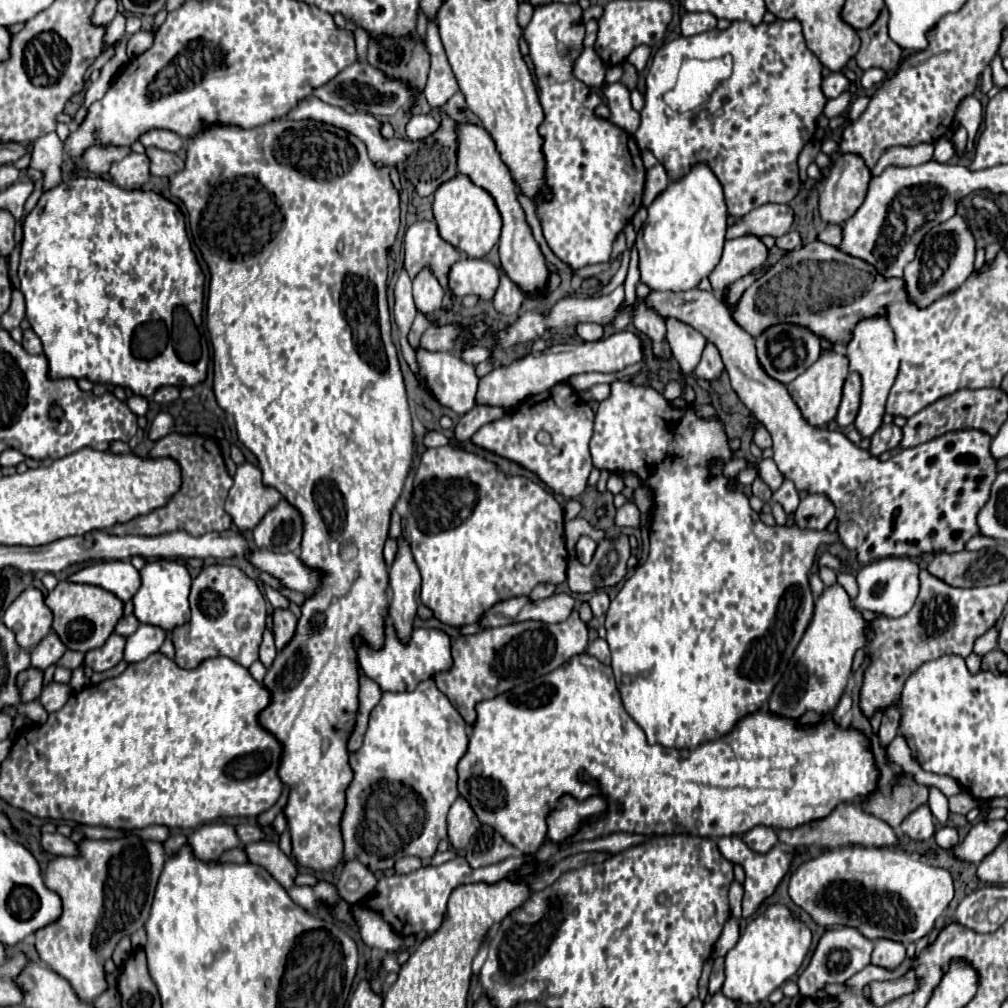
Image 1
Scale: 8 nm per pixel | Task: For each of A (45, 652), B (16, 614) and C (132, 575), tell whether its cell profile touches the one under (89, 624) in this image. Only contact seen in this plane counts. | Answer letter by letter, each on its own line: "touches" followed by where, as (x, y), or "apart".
A: touches (59, 638)
B: touches (51, 612)
C: touches (99, 587)

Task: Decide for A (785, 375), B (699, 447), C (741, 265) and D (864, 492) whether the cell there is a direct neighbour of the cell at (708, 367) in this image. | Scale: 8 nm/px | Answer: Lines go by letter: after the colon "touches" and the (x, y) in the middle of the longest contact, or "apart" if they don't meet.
A: apart
B: apart
C: apart
D: touches (718, 352)

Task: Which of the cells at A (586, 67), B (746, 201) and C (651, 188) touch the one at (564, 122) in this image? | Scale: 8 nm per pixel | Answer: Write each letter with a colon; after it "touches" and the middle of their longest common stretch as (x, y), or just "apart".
A: touches (575, 75)
B: touches (636, 142)
C: touches (643, 188)

